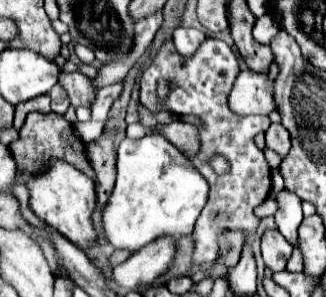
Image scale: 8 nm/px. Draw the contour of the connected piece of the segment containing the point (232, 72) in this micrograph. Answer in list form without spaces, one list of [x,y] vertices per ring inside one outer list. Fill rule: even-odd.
[[[172,38],[164,40],[150,66],[144,70],[140,78],[140,102],[152,112],[172,112],[176,116],[194,114],[200,118],[198,138],[200,150],[194,156],[186,156],[190,164],[208,180],[210,196],[208,202],[196,222],[194,228],[194,248],[192,248],[192,268],[200,268],[204,264],[214,264],[220,258],[218,236],[228,230],[240,230],[246,236],[256,234],[260,220],[254,214],[254,208],[264,204],[272,188],[272,170],[264,158],[264,152],[252,142],[252,138],[268,130],[268,116],[240,116],[232,114],[228,106],[228,94],[232,90],[232,82],[240,74],[240,66],[232,48],[218,40],[206,38],[200,45],[200,50],[192,58],[180,58],[176,48],[172,46]],[[166,78],[170,82],[170,94],[160,100],[156,94],[158,80]],[[212,154],[224,154],[230,160],[230,172],[224,176],[216,176],[210,168],[206,168],[206,158]]]

